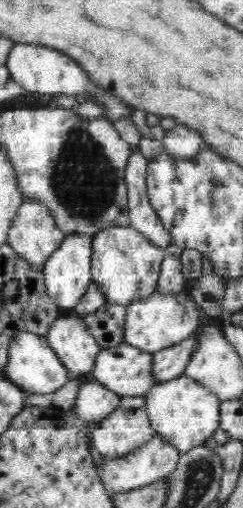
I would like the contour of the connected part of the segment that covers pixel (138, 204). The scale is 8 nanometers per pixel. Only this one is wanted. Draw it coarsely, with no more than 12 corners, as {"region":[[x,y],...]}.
{"region":[[148,163],[125,169],[130,227],[166,251],[171,236],[148,199]]}

